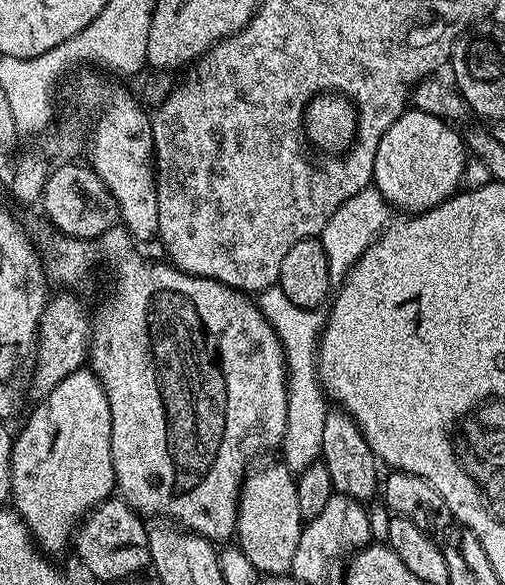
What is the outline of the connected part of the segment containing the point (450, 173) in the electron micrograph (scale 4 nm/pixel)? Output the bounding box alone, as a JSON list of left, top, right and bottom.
[373,107,468,215]

